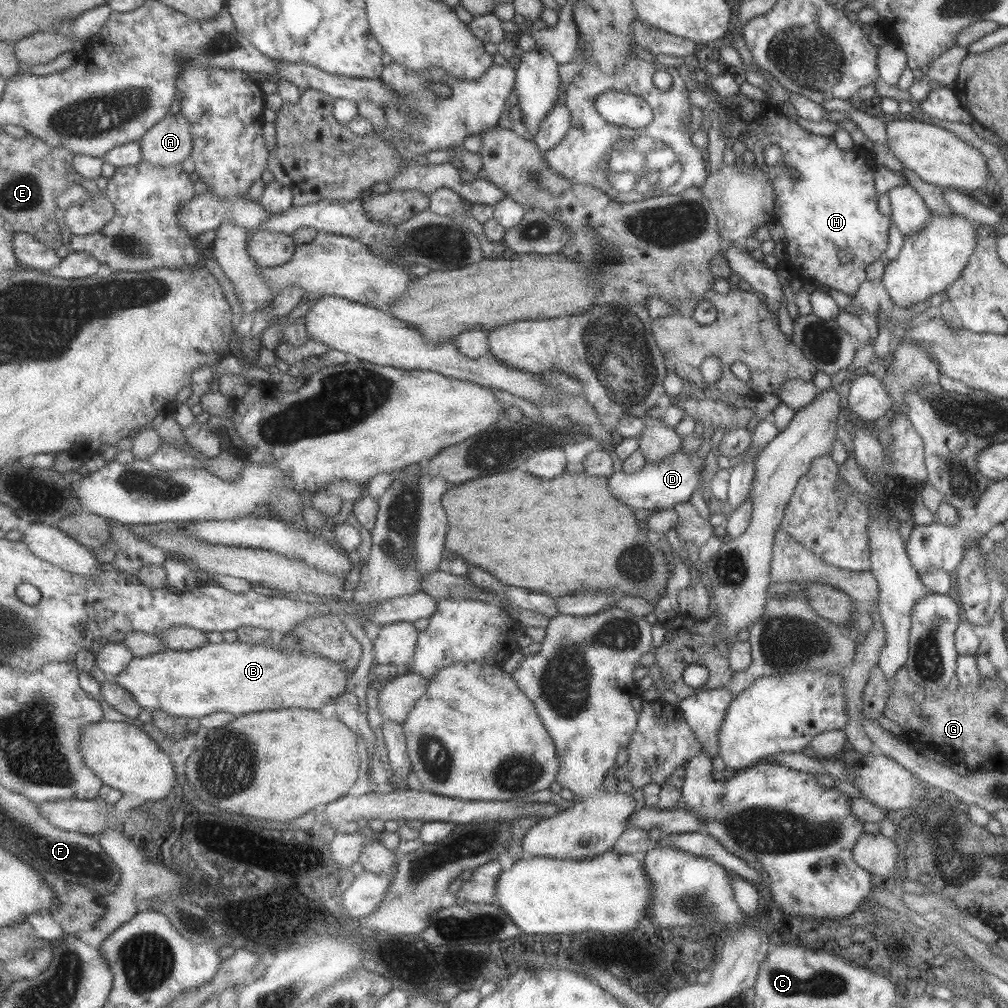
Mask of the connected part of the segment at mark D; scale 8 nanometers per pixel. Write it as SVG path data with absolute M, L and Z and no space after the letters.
M679 448L660 462L656 464L646 463L635 472L618 471L611 473L607 477L607 487L611 489L611 493L615 494L615 498L619 498L617 501L621 501L623 505L633 509L672 508L675 502L689 500L691 492L699 486L704 465L704 459L697 456L695 451L687 456L687 454L684 454L683 449Z

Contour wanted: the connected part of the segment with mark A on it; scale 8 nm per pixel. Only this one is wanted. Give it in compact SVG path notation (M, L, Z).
M180 111L169 113L142 138L143 161L171 167L185 162L195 148L191 123Z

